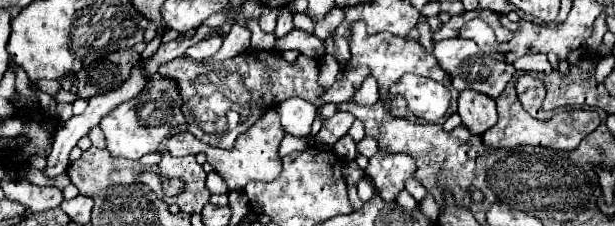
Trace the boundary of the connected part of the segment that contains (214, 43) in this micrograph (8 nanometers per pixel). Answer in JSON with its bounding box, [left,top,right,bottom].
[187,39,223,59]

